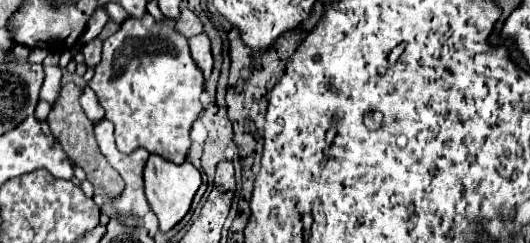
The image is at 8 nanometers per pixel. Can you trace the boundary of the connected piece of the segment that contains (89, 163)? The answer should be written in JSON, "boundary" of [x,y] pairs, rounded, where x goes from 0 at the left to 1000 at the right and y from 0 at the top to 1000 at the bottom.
{"boundary":[[[128,342],[117,350],[117,374],[113,374],[106,424],[98,424],[98,457],[91,465],[87,498],[92,506],[98,551],[109,572],[113,597],[117,597],[117,613],[125,621],[125,638],[147,687],[158,695],[162,737],[177,761],[177,786],[185,802],[196,802],[196,811],[211,819],[211,811],[226,802],[226,786],[234,786],[234,745],[226,737],[226,720],[204,679],[204,663],[196,654],[196,638],[189,630],[189,605],[185,605],[177,560],[177,514],[170,506],[170,494],[158,473],[158,457],[155,457],[155,440],[151,440],[151,383],[155,383],[155,366],[143,358],[143,350],[128,350]]]}

